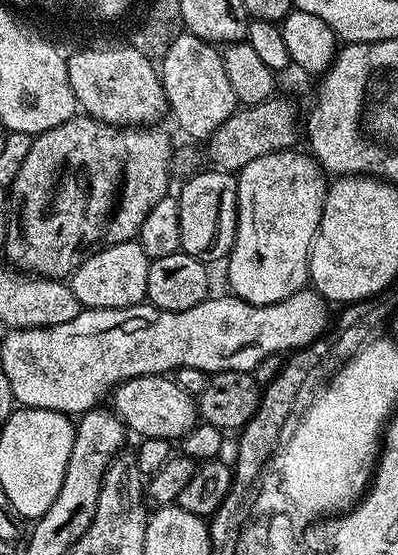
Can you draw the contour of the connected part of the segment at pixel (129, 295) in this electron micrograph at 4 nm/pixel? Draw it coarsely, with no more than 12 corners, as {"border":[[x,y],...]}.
{"border":[[136,240],[70,275],[89,310],[141,305],[149,261]]}

